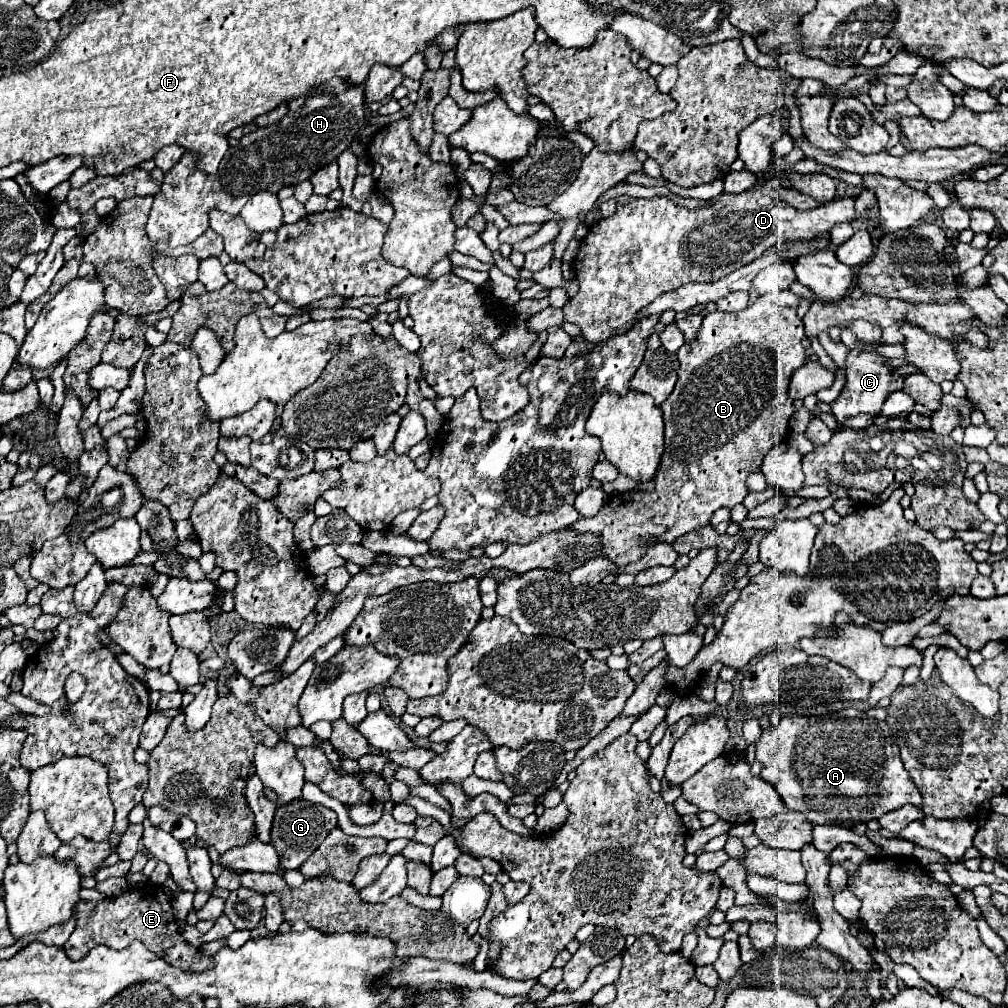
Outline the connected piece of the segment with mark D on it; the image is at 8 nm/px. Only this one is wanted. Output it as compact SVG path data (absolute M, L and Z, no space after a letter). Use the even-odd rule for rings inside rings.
M767 179L761 181L757 187L737 195L721 193L719 197L707 201L705 207L697 209L681 207L669 197L661 195L653 199L633 199L627 205L619 205L611 217L601 219L581 241L579 253L573 261L575 279L579 281L579 293L573 299L569 299L569 303L563 307L565 319L581 327L583 337L587 337L587 341L605 343L609 337L623 335L629 329L633 329L635 313L647 307L655 297L671 289L679 289L679 285L717 281L743 267L745 263L755 261L779 241L813 239L829 231L835 223L849 221L855 215L853 197L835 199L811 211L797 211L779 197L779 189L779 179Z

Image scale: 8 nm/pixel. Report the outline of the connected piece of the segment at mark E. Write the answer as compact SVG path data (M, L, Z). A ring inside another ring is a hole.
M145 883L143 887L127 889L119 897L107 897L99 903L93 901L79 901L75 907L77 925L69 941L63 945L63 951L71 961L83 959L91 947L105 945L111 949L125 949L131 945L131 941L139 939L149 951L160 955L173 967L187 967L189 973L203 973L211 967L211 957L203 955L197 947L189 945L181 933L179 925L173 917L171 907L171 895L161 887L153 883Z

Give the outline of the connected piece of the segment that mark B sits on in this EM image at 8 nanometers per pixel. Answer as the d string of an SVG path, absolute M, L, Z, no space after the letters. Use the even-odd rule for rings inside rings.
M793 293L759 295L747 309L739 313L713 311L703 319L703 331L691 343L677 351L679 379L673 393L663 401L665 417L665 449L659 463L659 473L653 477L653 491L625 491L611 495L595 517L581 517L571 527L577 533L601 537L601 557L607 557L617 567L639 561L647 547L655 543L673 543L677 537L709 525L719 507L733 507L749 493L747 477L761 471L767 451L789 437L789 417L793 401L787 397L787 385L795 369L805 363L801 339L805 335L803 321L797 317L799 297ZM655 537L653 543L647 543Z

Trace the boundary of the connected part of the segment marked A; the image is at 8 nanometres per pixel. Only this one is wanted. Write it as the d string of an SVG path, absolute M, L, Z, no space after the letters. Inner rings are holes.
M849 705L827 715L783 715L777 727L763 729L757 739L757 761L763 763L761 777L771 783L789 811L803 811L815 825L841 825L851 829L855 823L879 819L883 813L903 807L903 803L921 803L921 793L905 771L899 747L885 721L867 717L865 711Z

